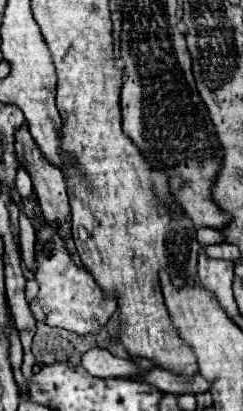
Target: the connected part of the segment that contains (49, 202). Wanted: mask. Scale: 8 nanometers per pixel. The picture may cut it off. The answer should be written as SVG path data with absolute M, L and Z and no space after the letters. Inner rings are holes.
M26 121L16 131L16 155L32 177L44 219L50 223L64 223L70 215L64 173L56 165L46 161L46 157L42 157L42 151L32 139Z

